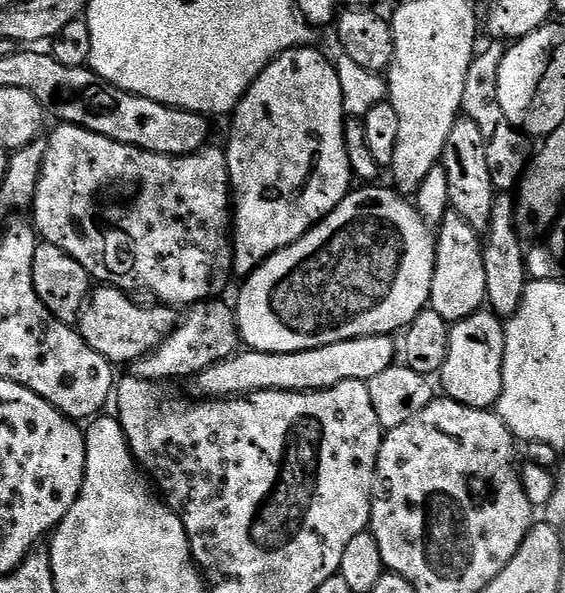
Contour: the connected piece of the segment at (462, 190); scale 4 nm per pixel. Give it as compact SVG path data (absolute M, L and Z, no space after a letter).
M459 117L448 133L448 145L444 145L442 162L444 173L448 173L448 197L450 210L455 211L472 229L484 233L492 221L492 205L496 194L492 185L492 173L488 173L488 149L476 121Z

